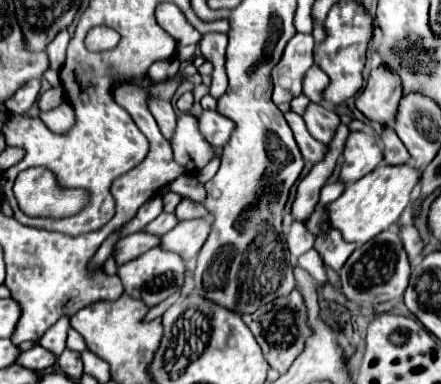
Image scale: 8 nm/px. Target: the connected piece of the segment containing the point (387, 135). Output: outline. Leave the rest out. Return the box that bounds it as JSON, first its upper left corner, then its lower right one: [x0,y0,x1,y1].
[382,129,410,165]

